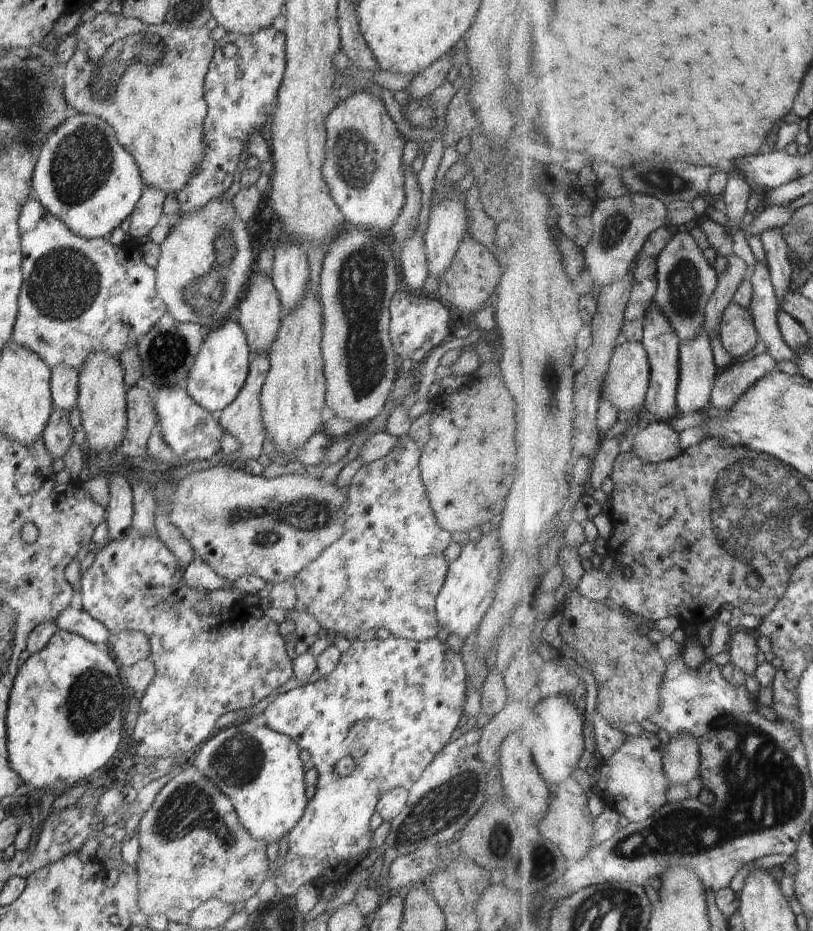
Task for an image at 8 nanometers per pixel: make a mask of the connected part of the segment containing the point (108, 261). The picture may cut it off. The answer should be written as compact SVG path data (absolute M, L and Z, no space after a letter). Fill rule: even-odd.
M32 194L20 208L18 230L23 252L21 268L24 283L19 293L12 340L40 356L48 370L52 371L56 366L68 366L70 370L80 372L86 356L98 350L118 357L128 348L138 346L142 338L167 313L156 290L155 270L144 264L138 250L112 245L106 237L86 239L72 234Z

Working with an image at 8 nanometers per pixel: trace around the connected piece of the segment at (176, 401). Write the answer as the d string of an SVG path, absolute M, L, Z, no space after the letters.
M168 386L156 390L156 404L154 411L160 422L160 434L162 440L174 450L174 453L183 463L194 460L210 460L220 452L220 440L224 436L224 428L214 420L208 410L198 406L187 394L185 388L180 386Z

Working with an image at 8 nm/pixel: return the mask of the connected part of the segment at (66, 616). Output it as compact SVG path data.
M77 604L60 612L60 616L54 622L59 630L78 634L89 642L96 644L103 651L106 651L108 642L112 642L114 637L110 634L110 630L106 630L106 626L102 622L92 618L88 612L81 610Z

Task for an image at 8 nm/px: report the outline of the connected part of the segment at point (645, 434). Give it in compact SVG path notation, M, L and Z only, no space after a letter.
M658 420L651 422L637 435L633 444L633 450L638 450L638 456L644 462L654 462L655 464L673 460L685 452L682 446L680 446L680 432L674 430L670 423Z

